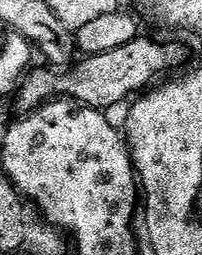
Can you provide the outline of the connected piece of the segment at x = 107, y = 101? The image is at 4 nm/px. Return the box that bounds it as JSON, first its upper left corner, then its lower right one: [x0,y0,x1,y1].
[16,37,186,113]

